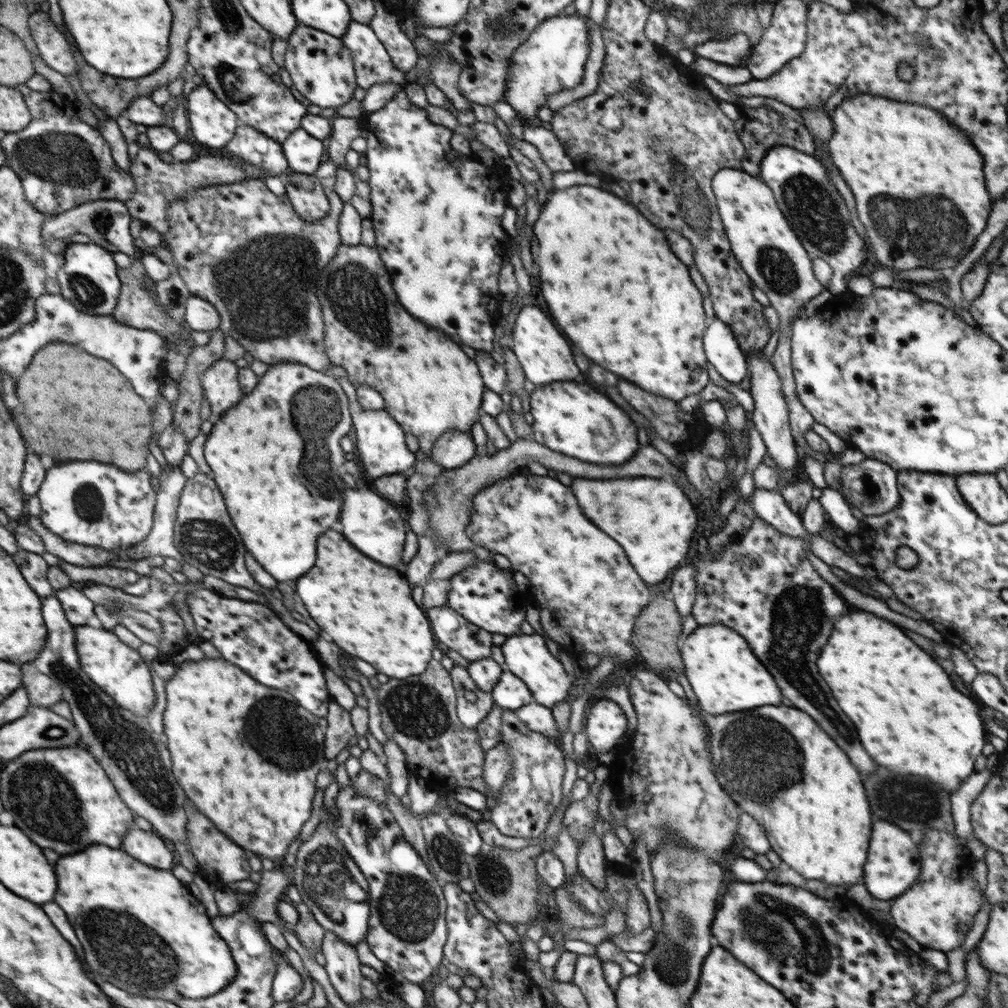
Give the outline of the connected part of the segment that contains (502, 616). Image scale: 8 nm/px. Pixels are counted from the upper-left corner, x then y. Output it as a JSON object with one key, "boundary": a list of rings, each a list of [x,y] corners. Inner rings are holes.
{"boundary":[[[477,558],[449,579],[451,587],[447,605],[491,634],[503,634],[506,637],[523,634],[520,626],[526,620],[526,610],[522,603],[522,593],[512,576],[511,569],[503,569],[496,562],[486,563]]]}

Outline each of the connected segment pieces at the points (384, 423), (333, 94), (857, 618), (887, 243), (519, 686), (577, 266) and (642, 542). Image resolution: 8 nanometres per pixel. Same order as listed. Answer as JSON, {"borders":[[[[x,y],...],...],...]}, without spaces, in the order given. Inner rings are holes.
{"borders":[[[[347,376],[337,379],[337,381],[348,397],[349,411],[351,412],[354,430],[356,430],[354,452],[357,457],[356,460],[359,460],[364,466],[365,478],[371,482],[371,480],[382,478],[382,476],[402,474],[404,470],[412,468],[417,460],[415,454],[406,446],[405,432],[396,422],[396,419],[386,409],[366,410],[362,408],[357,398],[355,386],[352,385]]],[[[299,23],[286,43],[283,65],[304,98],[322,109],[335,110],[353,98],[357,87],[355,68],[352,53],[344,46],[342,38]]],[[[850,612],[846,616],[840,616],[834,624],[834,630],[830,634],[830,644],[826,644],[820,652],[820,660],[818,660],[818,670],[822,676],[830,676],[830,678],[824,678],[828,682],[828,686],[832,688],[832,694],[836,696],[838,704],[842,706],[842,710],[848,714],[848,718],[856,724],[856,730],[858,730],[858,736],[860,736],[860,742],[864,744],[866,752],[884,768],[890,768],[892,772],[896,774],[916,774],[916,776],[924,776],[924,778],[930,778],[934,780],[936,784],[940,784],[940,792],[942,794],[952,794],[962,784],[962,782],[968,779],[968,776],[975,772],[974,762],[976,762],[976,756],[982,752],[982,746],[990,741],[990,735],[988,732],[984,732],[984,722],[980,718],[980,708],[976,706],[976,702],[968,696],[964,696],[960,690],[954,688],[950,676],[942,670],[942,666],[938,662],[934,662],[932,656],[928,656],[922,648],[918,648],[898,626],[890,624],[888,620],[884,618],[878,618],[874,614],[868,614],[868,612]]],[[[855,94],[855,96],[845,97],[834,110],[831,119],[833,133],[827,142],[827,150],[832,162],[840,171],[841,177],[856,198],[856,211],[858,211],[860,222],[864,225],[866,237],[878,259],[878,264],[883,267],[897,268],[896,260],[902,256],[898,254],[898,246],[892,240],[874,238],[874,220],[870,218],[870,202],[874,196],[880,196],[880,194],[890,194],[900,200],[918,200],[922,196],[948,198],[954,202],[956,208],[960,208],[966,220],[968,248],[960,248],[960,250],[968,250],[970,246],[973,246],[978,236],[986,229],[993,201],[986,188],[983,156],[976,150],[971,140],[966,138],[959,128],[956,128],[955,124],[948,124],[944,116],[940,116],[938,112],[930,108],[912,106],[904,102],[896,104],[894,100],[872,94]]],[[[505,669],[491,693],[498,707],[516,711],[528,704],[535,703],[528,686],[513,672]]],[[[574,185],[561,190],[553,191],[543,199],[540,218],[534,224],[534,234],[538,236],[538,264],[540,264],[540,284],[542,284],[542,296],[546,298],[548,310],[554,316],[556,324],[562,328],[562,332],[576,342],[584,356],[594,360],[596,364],[604,366],[606,370],[612,370],[614,374],[620,374],[622,378],[634,382],[636,386],[647,390],[656,396],[668,397],[669,399],[680,401],[690,394],[698,394],[710,382],[708,377],[707,356],[703,347],[703,337],[708,325],[708,319],[702,307],[703,296],[698,291],[696,285],[690,277],[688,267],[684,262],[680,262],[660,230],[646,220],[638,209],[631,203],[617,197],[610,188],[601,189],[591,185]]],[[[576,478],[570,488],[574,490],[574,496],[582,508],[582,512],[592,518],[592,522],[604,530],[608,536],[612,536],[626,552],[630,564],[640,574],[640,578],[648,584],[658,584],[670,574],[674,566],[678,566],[688,550],[690,550],[690,538],[696,530],[698,516],[694,512],[694,506],[686,498],[686,494],[674,484],[666,480],[656,478],[624,478],[624,480],[580,480]]]]}

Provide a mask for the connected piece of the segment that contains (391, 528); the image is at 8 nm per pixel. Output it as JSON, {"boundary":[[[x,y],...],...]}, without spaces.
{"boundary":[[[358,484],[357,489],[350,489],[344,492],[344,508],[340,514],[342,522],[342,534],[366,556],[372,560],[384,564],[384,566],[398,566],[402,562],[404,539],[406,538],[406,526],[400,516],[400,512],[394,504],[382,498],[378,493]]]}

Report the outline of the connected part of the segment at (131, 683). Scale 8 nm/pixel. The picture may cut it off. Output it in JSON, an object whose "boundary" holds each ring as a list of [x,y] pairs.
{"boundary":[[[87,624],[76,626],[76,638],[77,652],[88,678],[114,698],[121,708],[147,719],[156,704],[156,692],[150,668],[138,651],[126,646],[112,631],[93,628]]]}

